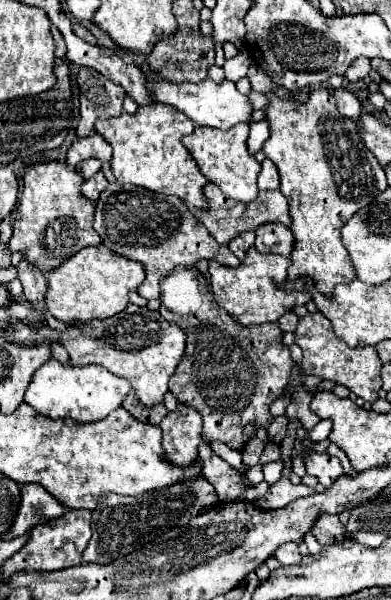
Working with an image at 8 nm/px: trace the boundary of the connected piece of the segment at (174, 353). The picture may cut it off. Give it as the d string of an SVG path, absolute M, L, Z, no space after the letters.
M130 305L124 313L104 321L88 321L84 325L70 325L68 331L56 333L48 325L38 327L38 333L50 341L64 343L72 365L100 365L118 377L126 377L136 389L138 399L152 407L162 403L168 391L168 381L174 375L186 347L186 335L180 327L168 323L158 311Z

